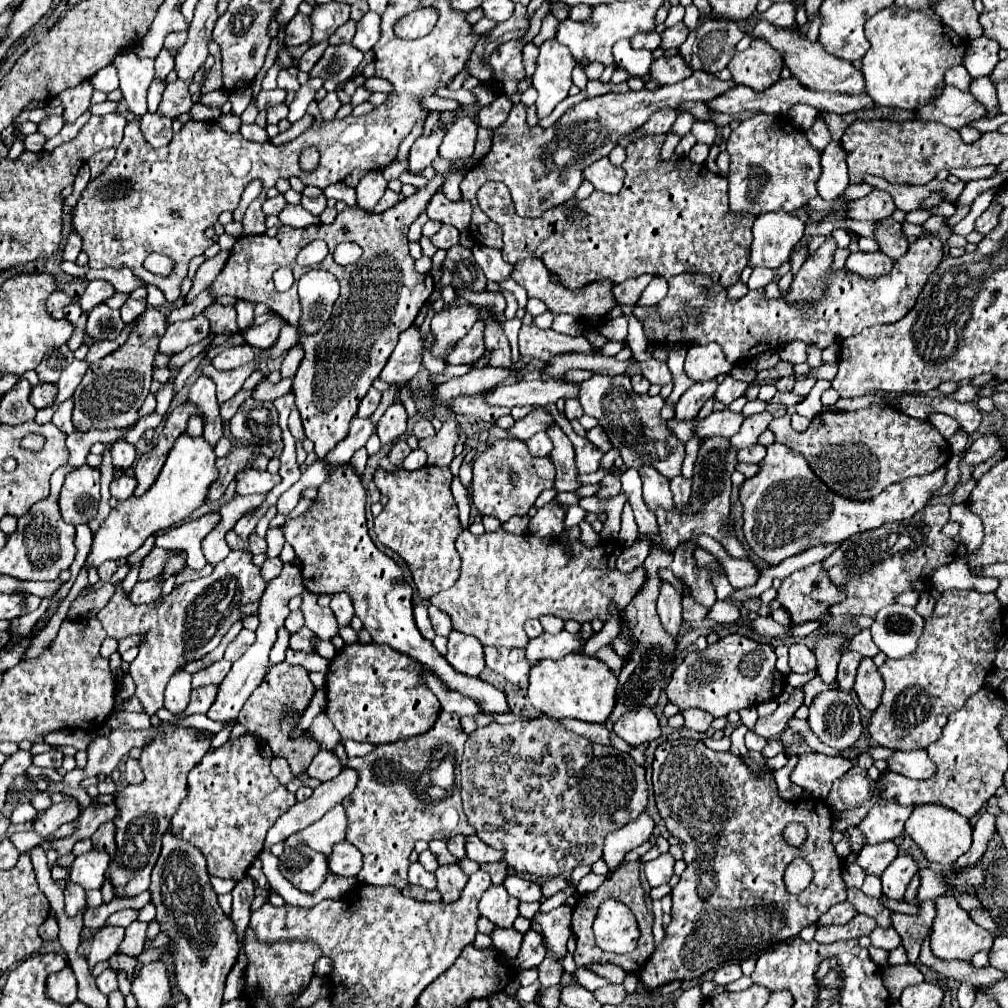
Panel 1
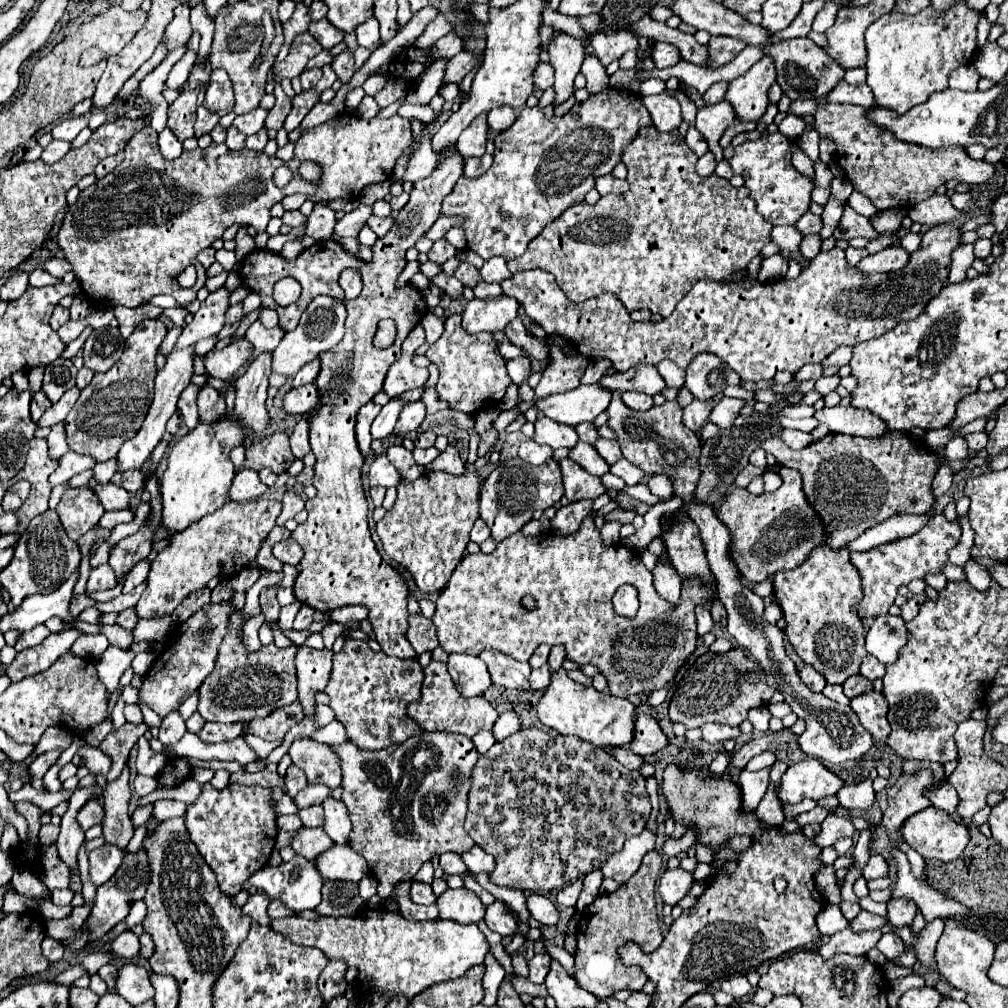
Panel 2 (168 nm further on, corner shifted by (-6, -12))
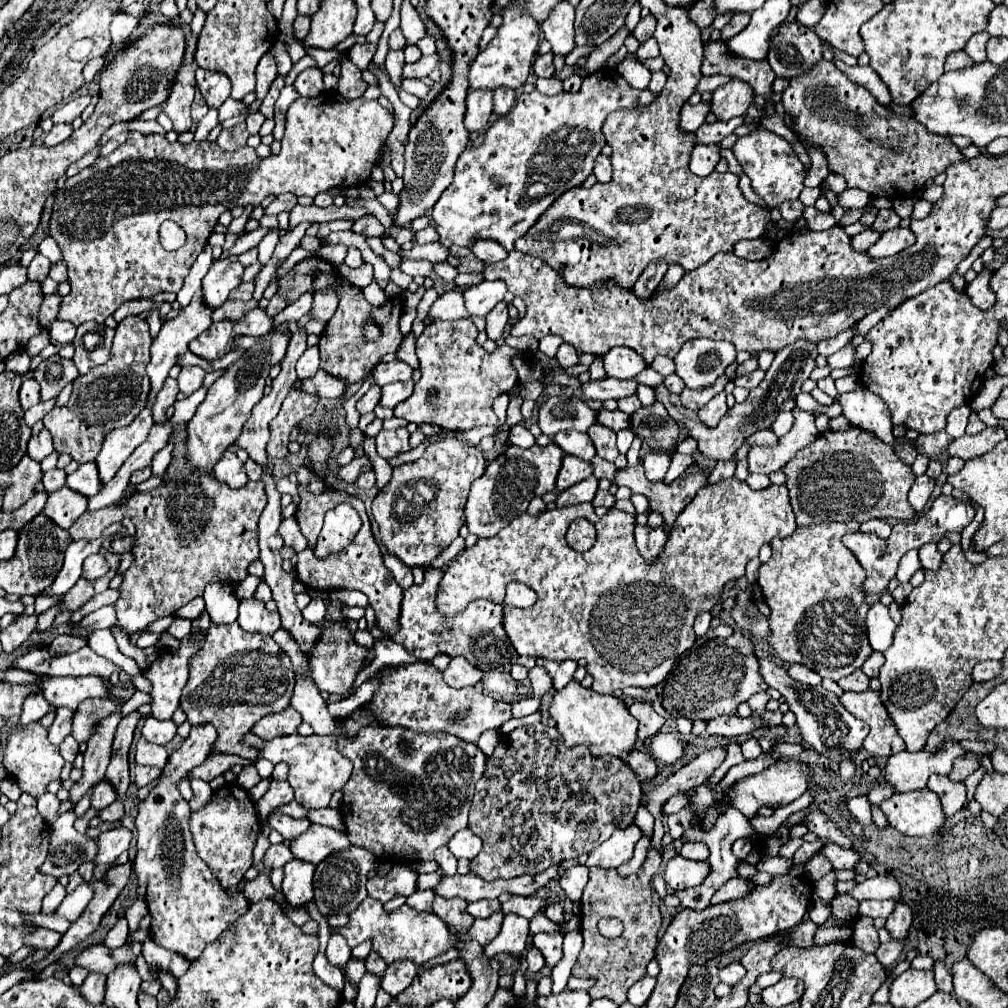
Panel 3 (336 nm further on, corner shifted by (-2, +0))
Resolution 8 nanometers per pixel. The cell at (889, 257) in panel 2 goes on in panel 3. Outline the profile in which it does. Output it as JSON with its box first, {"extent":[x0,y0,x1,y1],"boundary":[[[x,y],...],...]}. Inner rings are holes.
{"extent":[867,228,915,258],"boundary":[[[895,228],[895,230],[887,230],[885,234],[881,234],[881,238],[867,250],[867,254],[871,258],[885,258],[885,256],[893,256],[905,248],[909,248],[915,242],[915,236],[909,228]]]}

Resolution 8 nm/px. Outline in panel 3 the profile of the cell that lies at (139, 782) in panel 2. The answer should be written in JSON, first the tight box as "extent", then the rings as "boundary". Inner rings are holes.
{"extent":[135,766,161,788],"boundary":[[[135,766],[135,784],[141,788],[141,786],[147,786],[149,782],[153,782],[157,776],[161,774],[159,768],[153,768],[153,766]]]}

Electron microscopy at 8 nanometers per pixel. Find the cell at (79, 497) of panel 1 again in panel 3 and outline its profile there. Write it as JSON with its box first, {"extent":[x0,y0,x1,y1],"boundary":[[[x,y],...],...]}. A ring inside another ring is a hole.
{"extent":[43,486,87,530],"boundary":[[[61,486],[59,490],[49,494],[49,500],[43,508],[43,512],[61,528],[69,530],[75,520],[87,510],[87,498],[67,486]]]}

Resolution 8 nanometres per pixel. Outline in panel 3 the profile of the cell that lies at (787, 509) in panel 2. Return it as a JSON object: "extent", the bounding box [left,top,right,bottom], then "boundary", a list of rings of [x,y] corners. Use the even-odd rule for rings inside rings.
{"extent":[435,478,797,694],"boundary":[[[729,478],[717,484],[707,484],[697,492],[669,532],[667,548],[663,550],[659,564],[647,564],[639,556],[634,528],[634,515],[611,508],[605,518],[599,518],[591,504],[553,508],[539,516],[525,512],[507,524],[499,536],[479,538],[475,546],[465,548],[463,554],[447,566],[437,588],[435,606],[443,616],[457,616],[471,600],[483,598],[503,604],[507,584],[513,580],[523,582],[537,592],[539,598],[535,606],[529,610],[503,606],[503,628],[517,654],[549,660],[585,658],[587,672],[595,678],[593,690],[599,694],[619,694],[625,686],[653,688],[665,680],[675,662],[695,644],[695,616],[705,610],[711,612],[723,586],[729,580],[745,576],[745,566],[751,558],[759,556],[759,548],[771,544],[773,538],[791,536],[797,530],[797,522],[785,486],[771,484],[763,490],[753,490],[745,481]],[[579,516],[591,520],[597,528],[597,542],[583,554],[571,550],[565,540],[569,524]]]}

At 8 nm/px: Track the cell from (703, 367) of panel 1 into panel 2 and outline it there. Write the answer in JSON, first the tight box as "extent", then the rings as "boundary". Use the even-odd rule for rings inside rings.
{"extent":[685,354,739,400],"boundary":[[[701,354],[687,366],[685,386],[699,400],[711,400],[715,394],[723,392],[725,386],[739,384],[739,376],[715,354]]]}

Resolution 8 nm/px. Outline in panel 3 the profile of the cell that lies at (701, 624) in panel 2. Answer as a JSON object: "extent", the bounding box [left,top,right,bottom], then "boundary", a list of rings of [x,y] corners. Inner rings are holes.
{"extent":[695,612,713,636],"boundary":[[[711,612],[697,614],[697,618],[695,618],[695,634],[697,634],[697,636],[705,636],[705,634],[707,634],[711,618],[713,618],[713,616],[711,616]]]}

